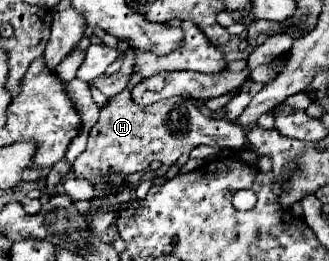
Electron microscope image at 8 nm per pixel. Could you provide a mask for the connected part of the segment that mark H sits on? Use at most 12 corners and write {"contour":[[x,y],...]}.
{"contour":[[171,97],[109,99],[75,159],[81,179],[167,167],[197,145],[245,149],[247,135]]}

